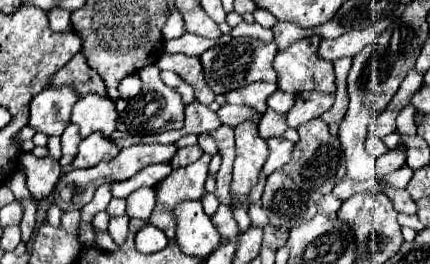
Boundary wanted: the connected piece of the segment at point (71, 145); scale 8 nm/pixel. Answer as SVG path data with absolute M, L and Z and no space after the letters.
M69 124L65 128L65 132L61 134L61 146L63 146L63 156L59 160L63 172L69 172L71 170L71 162L77 154L77 146L81 142L81 136L79 136L79 128L75 124Z

